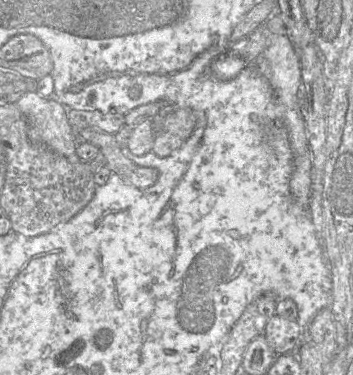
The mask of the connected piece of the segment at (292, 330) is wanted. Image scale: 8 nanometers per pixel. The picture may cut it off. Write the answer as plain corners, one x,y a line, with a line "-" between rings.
274,314
267,322
263,334
277,355
288,354
299,347
302,327
297,320

